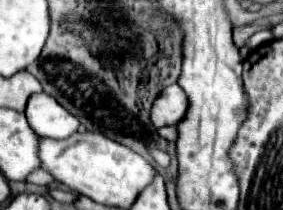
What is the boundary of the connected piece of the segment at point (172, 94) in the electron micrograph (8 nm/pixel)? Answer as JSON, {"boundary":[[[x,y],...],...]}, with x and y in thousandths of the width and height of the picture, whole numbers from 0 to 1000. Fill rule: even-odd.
{"boundary":[[[615,395],[587,414],[537,490],[530,576],[551,614],[580,595],[622,595],[657,548],[657,519],[664,519],[664,462],[636,424],[636,405]]]}

